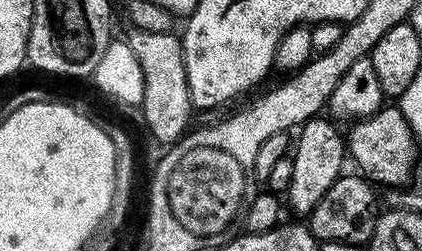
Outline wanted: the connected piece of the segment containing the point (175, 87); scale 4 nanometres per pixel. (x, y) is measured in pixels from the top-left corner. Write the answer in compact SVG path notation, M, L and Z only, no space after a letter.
M129 30L128 44L140 71L144 75L144 95L140 112L146 120L146 129L162 144L169 147L185 137L191 128L190 116L196 113L188 87L188 71L184 67L184 47L177 32L152 35L152 31Z

